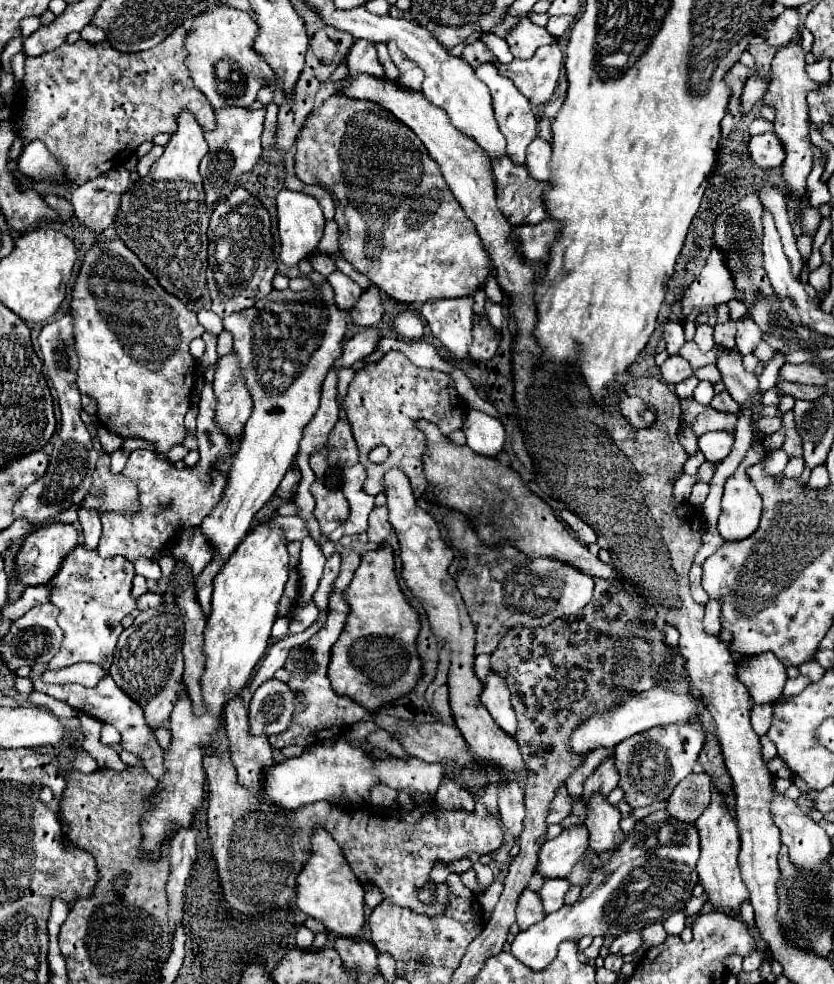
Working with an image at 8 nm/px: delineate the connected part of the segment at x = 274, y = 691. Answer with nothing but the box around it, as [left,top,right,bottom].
[248,679,294,735]

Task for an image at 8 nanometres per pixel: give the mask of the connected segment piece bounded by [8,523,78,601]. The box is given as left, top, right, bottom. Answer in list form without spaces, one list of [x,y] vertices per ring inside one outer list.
[[[50,523],[46,527],[40,527],[32,531],[24,541],[20,551],[16,553],[16,573],[14,573],[14,583],[8,593],[8,601],[16,601],[24,593],[26,587],[36,587],[36,585],[46,585],[54,575],[56,569],[60,569],[60,561],[68,557],[68,553],[78,545],[78,533],[72,525],[62,525],[62,523]]]

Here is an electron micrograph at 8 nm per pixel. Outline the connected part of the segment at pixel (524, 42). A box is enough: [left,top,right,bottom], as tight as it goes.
[506,16,556,59]

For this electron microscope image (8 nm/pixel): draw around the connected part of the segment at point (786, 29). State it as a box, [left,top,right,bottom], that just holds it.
[766,9,798,47]

